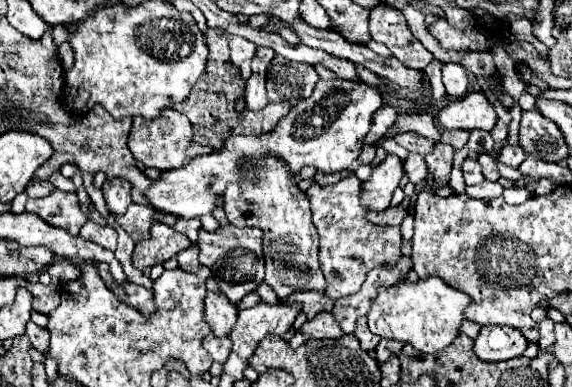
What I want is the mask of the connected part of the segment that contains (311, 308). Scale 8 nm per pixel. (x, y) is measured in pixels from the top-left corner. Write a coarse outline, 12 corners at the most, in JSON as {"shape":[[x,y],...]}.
{"shape":[[294,292],[282,302],[298,302],[308,320],[330,312],[334,302],[324,292]]}

